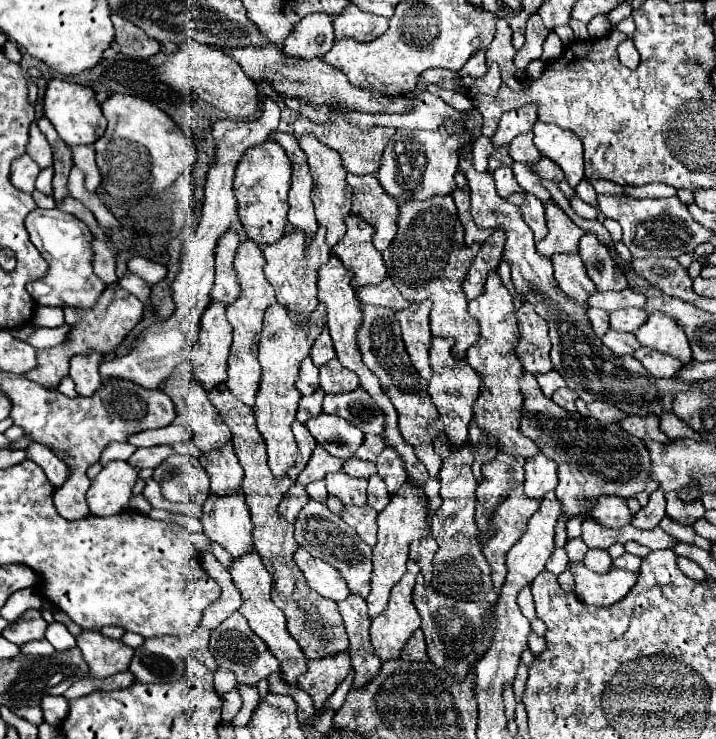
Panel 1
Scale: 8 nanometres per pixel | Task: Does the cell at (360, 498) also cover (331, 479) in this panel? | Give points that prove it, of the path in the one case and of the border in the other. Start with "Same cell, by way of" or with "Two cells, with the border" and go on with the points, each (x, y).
Same cell, by way of (358, 497)

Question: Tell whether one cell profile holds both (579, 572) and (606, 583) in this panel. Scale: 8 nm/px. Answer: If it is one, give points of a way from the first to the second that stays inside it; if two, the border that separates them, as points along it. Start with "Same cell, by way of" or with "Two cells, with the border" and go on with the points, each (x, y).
Same cell, by way of (593, 580)

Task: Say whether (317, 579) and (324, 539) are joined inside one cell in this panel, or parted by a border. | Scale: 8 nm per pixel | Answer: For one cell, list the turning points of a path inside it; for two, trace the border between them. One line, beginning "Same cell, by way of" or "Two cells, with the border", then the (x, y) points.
Two cells, with the border (299, 547), (306, 549), (311, 555), (321, 558), (323, 561), (334, 566), (341, 573), (351, 593)

